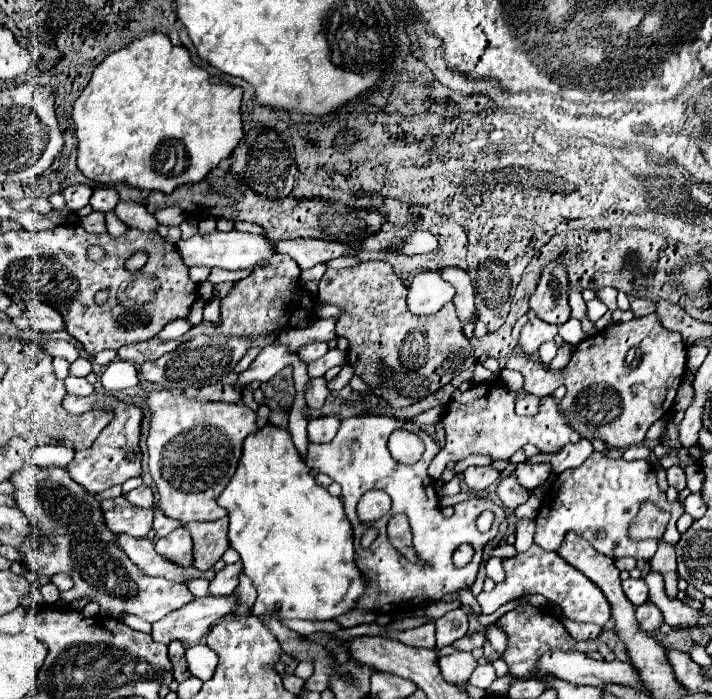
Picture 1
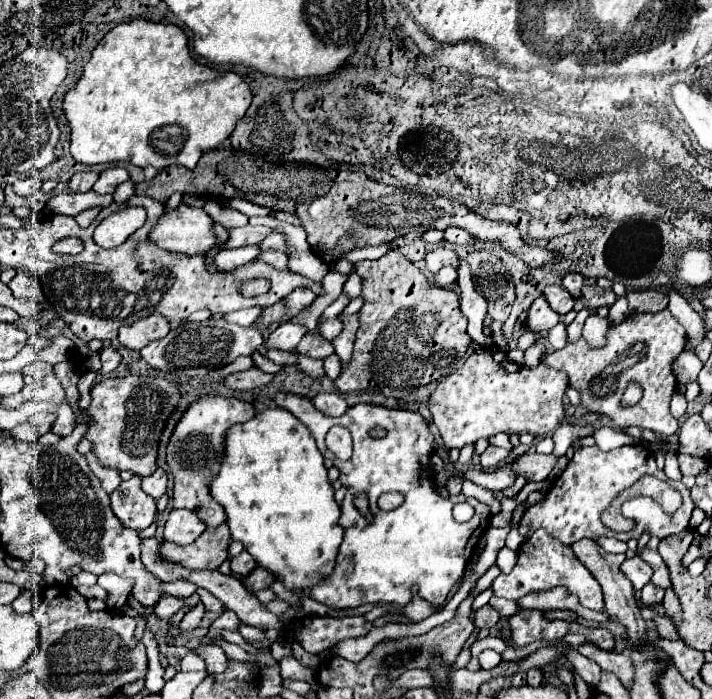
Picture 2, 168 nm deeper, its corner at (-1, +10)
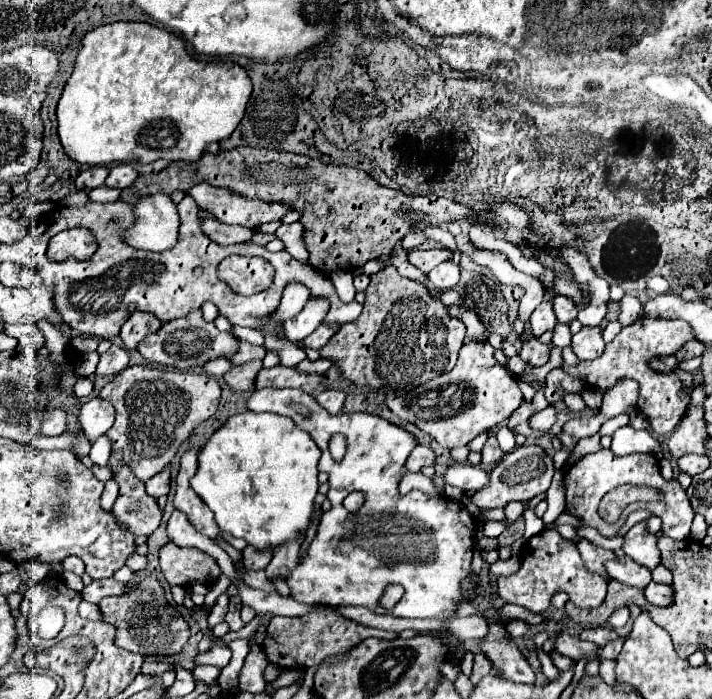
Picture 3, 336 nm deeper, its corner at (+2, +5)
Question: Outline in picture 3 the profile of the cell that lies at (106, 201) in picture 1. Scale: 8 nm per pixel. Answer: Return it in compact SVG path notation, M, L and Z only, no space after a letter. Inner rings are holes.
M116 165L110 169L108 177L106 177L106 187L118 187L118 189L124 189L124 187L130 187L134 183L134 179L138 177L136 169L132 169L130 165Z

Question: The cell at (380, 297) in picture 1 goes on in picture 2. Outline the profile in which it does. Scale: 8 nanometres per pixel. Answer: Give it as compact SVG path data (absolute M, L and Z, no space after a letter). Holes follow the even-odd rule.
M397 250L387 252L375 262L357 262L355 268L363 278L361 294L365 304L359 312L361 326L355 338L355 350L335 380L337 388L341 392L377 388L385 396L405 398L415 388L451 374L469 346L473 346L457 294L431 284L427 276Z

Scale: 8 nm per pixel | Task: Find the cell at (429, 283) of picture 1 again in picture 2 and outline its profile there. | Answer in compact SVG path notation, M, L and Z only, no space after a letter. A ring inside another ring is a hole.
M443 266L437 274L435 274L435 284L441 288L447 288L449 284L453 284L457 280L457 270L453 270L453 266Z

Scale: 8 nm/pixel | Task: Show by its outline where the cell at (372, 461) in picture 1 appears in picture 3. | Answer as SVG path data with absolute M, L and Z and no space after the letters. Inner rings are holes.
M300 389L254 391L248 399L248 409L254 413L270 411L286 415L300 429L310 433L310 437L322 449L318 469L328 471L330 475L328 499L332 509L322 513L318 533L308 547L306 561L290 573L290 579L286 579L290 595L300 603L362 605L374 613L388 613L394 617L450 617L462 601L460 581L472 571L472 535L476 523L470 511L458 501L434 499L418 489L404 497L398 495L398 483L408 472L406 459L418 445L418 439L410 431L370 413L330 415L318 407L314 397L302 393ZM292 403L308 407L310 415L304 417L296 413ZM334 431L344 433L348 439L348 451L340 463L336 463L328 451L328 441ZM352 491L366 493L366 501L356 515L342 507L342 499ZM406 519L418 521L420 529L430 533L428 541L414 529L402 529ZM386 585L402 585L406 589L402 599L392 609L384 609L380 605Z

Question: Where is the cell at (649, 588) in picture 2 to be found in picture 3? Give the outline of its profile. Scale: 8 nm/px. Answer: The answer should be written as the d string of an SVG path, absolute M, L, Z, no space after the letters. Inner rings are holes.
M648 583L648 587L644 589L644 597L648 603L652 605L660 605L666 607L672 603L672 587L670 585L660 585L660 583Z

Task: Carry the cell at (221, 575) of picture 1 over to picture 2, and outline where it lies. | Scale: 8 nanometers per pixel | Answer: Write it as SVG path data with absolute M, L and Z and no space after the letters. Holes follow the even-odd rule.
M243 550L241 554L237 554L233 560L231 560L231 570L233 574L243 574L243 576L249 576L253 570L255 570L257 562L253 562L253 556Z

